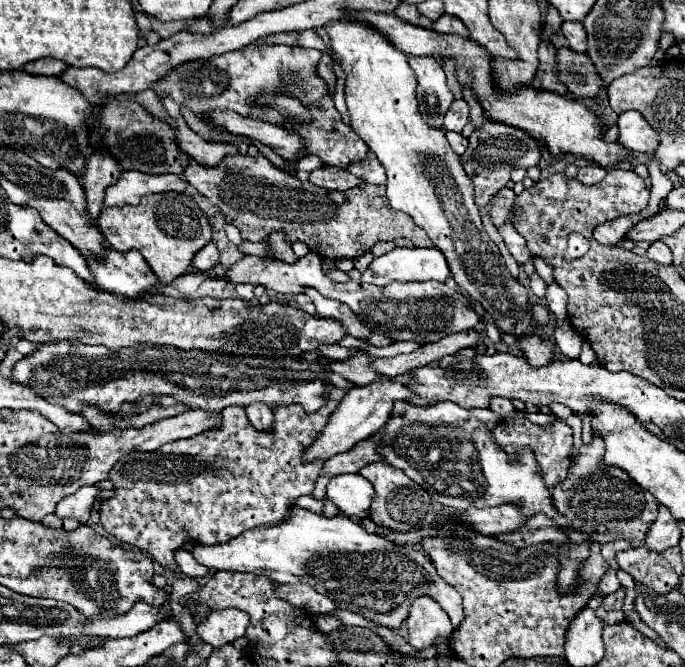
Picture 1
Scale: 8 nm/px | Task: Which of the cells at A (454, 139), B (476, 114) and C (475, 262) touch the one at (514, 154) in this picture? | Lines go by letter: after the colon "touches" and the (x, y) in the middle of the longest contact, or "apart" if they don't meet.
A: touches (466, 148)
B: touches (481, 124)
C: touches (471, 180)

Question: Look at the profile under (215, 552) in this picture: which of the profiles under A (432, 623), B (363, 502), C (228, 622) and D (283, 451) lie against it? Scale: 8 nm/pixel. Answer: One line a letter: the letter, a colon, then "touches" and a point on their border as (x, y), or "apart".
A: touches (436, 603)
B: touches (348, 516)
C: apart
D: touches (245, 531)

